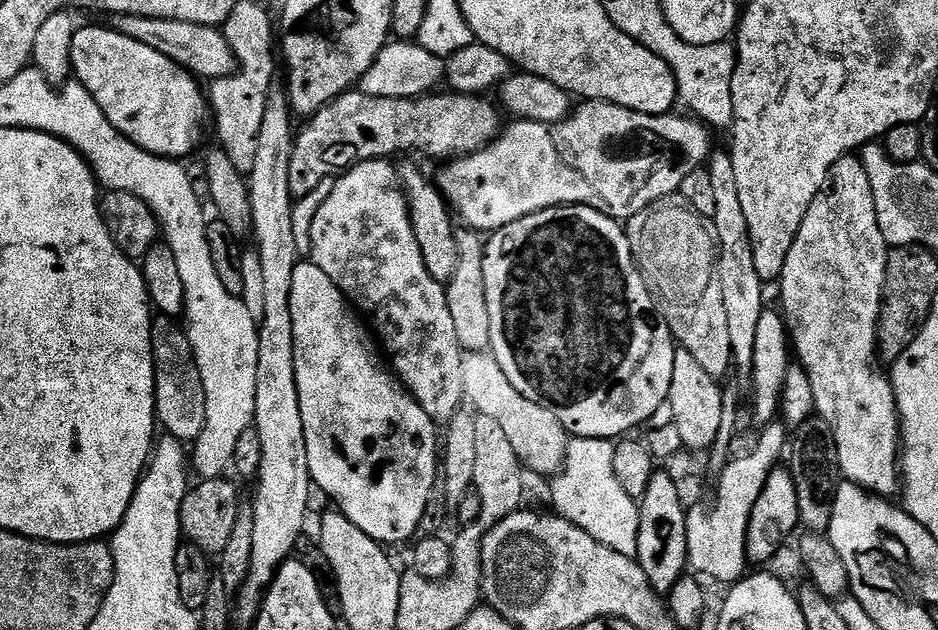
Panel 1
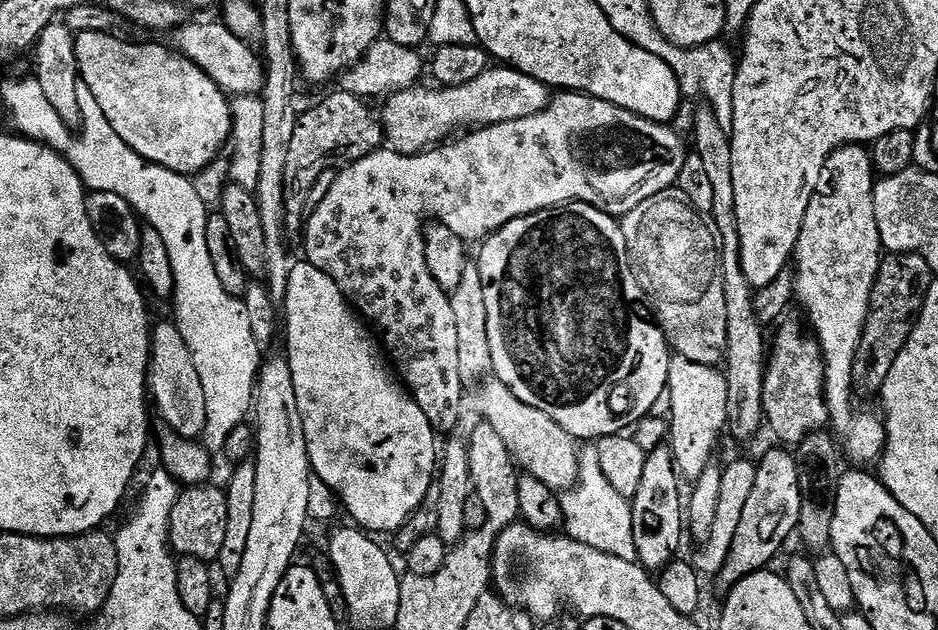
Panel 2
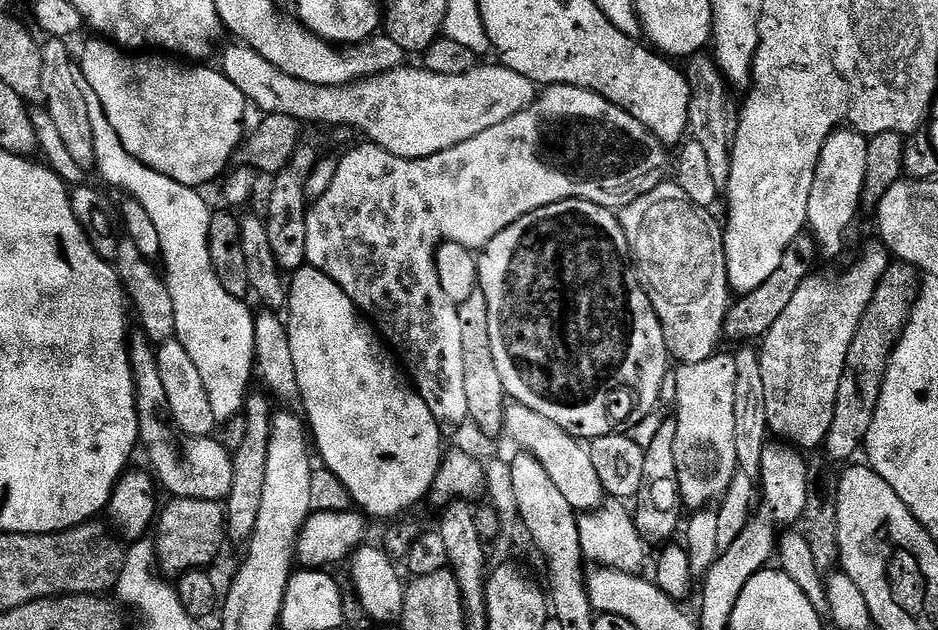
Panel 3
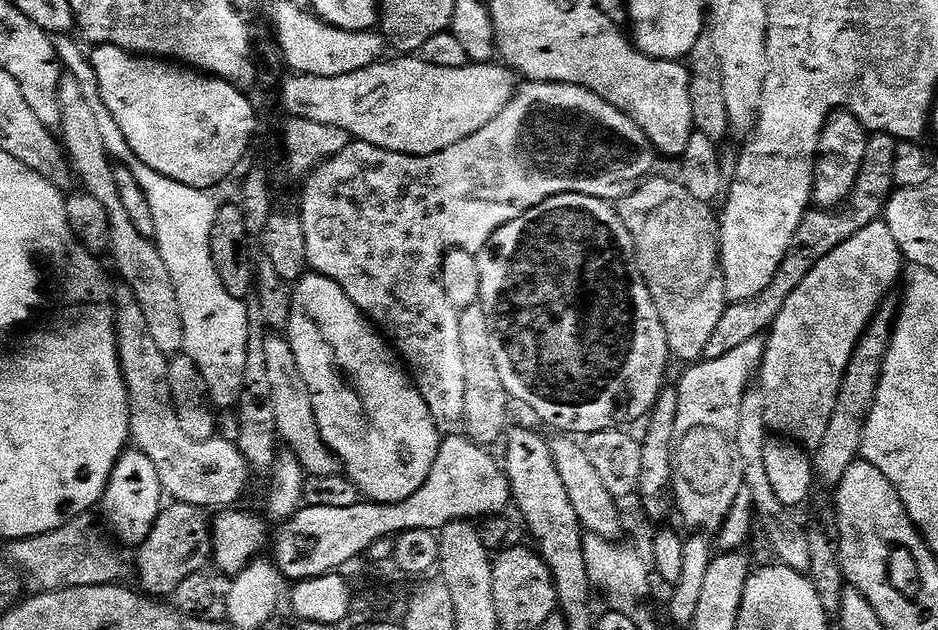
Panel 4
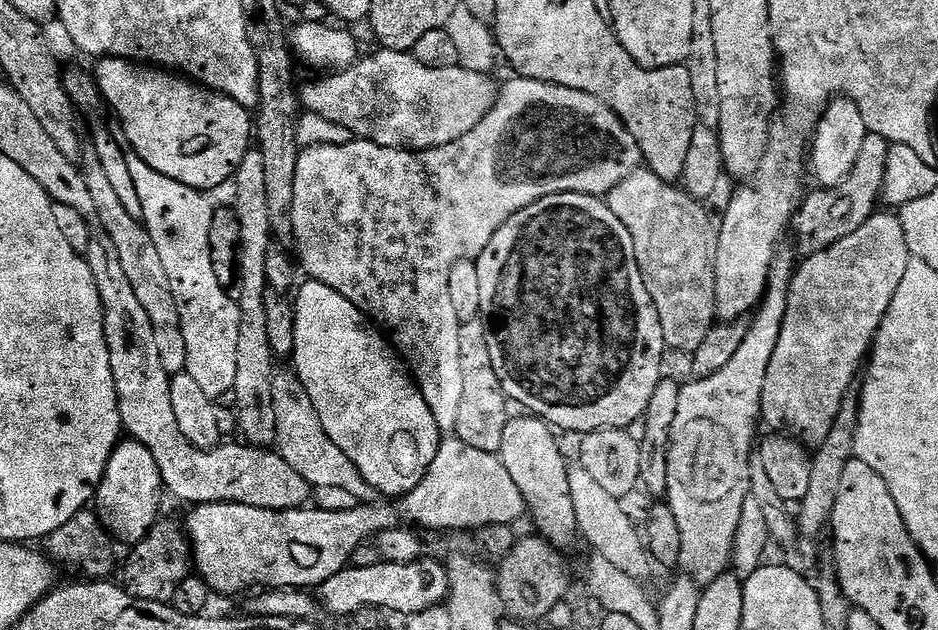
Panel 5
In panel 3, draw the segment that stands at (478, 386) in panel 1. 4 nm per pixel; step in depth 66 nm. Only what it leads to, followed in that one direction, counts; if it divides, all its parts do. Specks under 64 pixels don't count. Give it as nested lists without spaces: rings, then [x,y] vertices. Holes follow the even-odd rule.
[[[512,402],[504,409],[504,432],[520,447],[517,449],[542,462],[554,486],[562,490],[566,502],[570,502],[577,513],[587,514],[605,503],[606,493],[598,478],[598,470],[594,470],[591,451],[576,437],[562,430],[562,426],[550,422],[550,418],[542,418],[542,414],[526,406]]]

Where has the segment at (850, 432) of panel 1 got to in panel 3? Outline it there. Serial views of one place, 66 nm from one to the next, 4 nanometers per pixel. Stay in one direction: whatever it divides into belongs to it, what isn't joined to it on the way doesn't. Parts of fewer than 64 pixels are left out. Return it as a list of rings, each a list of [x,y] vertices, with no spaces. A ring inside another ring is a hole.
[[[850,127],[838,128],[832,132],[816,163],[814,186],[810,190],[807,227],[824,256],[836,256],[843,250],[844,239],[860,212],[868,170],[868,141],[869,137]]]

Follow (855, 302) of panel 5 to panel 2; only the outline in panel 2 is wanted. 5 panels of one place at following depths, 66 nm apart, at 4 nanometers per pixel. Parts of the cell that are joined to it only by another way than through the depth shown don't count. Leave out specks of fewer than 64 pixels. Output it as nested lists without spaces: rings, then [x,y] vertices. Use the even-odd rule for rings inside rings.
[[[785,323],[774,342],[774,350],[770,352],[763,384],[763,408],[765,423],[769,431],[780,440],[784,446],[799,446],[804,439],[816,432],[825,431],[829,427],[828,400],[824,397],[824,353],[811,335],[804,336],[804,332],[796,324]]]

